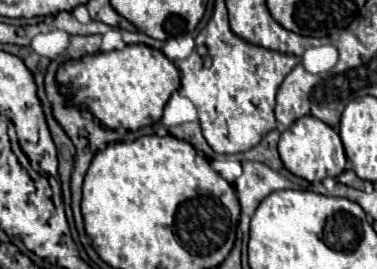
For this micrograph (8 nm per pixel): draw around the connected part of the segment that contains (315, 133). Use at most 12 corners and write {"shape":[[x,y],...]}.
{"shape":[[314,116],[282,132],[278,152],[308,182],[346,168],[338,132]]}

